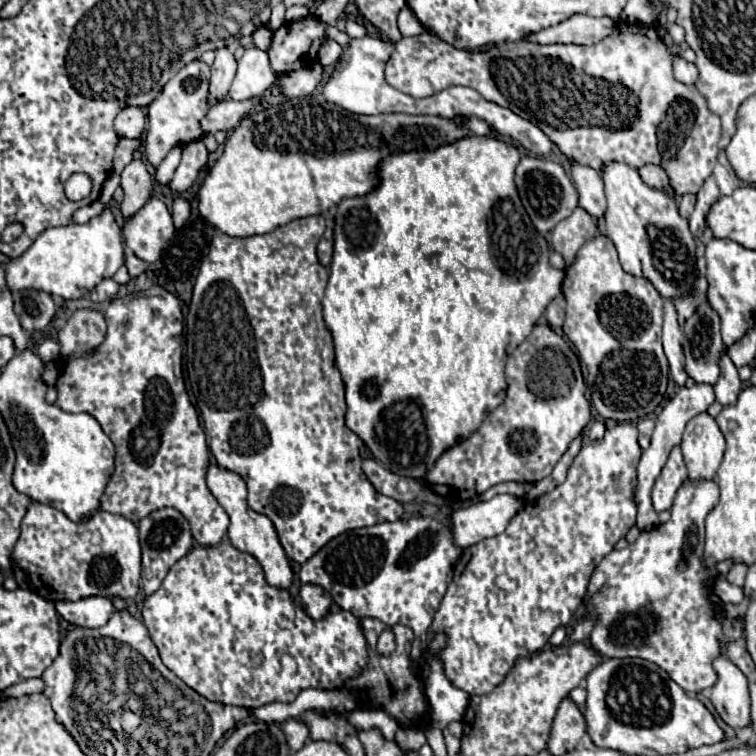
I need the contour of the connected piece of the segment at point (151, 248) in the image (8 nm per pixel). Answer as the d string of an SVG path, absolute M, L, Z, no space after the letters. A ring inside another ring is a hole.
M152 196L136 214L124 220L126 246L144 262L156 262L174 234L172 216L162 200Z

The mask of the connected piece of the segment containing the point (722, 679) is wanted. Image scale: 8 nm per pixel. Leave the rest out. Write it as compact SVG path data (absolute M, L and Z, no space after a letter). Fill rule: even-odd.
M720 652L712 664L718 680L710 688L710 700L720 718L732 728L750 724L750 690L744 672L732 664L724 652Z

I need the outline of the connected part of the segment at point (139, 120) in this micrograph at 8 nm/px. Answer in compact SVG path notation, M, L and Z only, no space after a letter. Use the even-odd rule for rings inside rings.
M126 106L124 110L118 112L114 120L114 130L118 138L140 138L146 128L146 116L142 114L140 108Z

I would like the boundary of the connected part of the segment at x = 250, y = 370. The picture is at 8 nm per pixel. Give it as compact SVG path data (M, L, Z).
M308 216L308 218L292 220L292 222L276 228L274 232L268 232L268 234L262 234L262 236L236 238L236 236L228 236L228 234L216 234L216 238L212 240L210 252L200 266L200 272L198 272L198 278L196 278L196 284L194 284L194 294L192 294L188 318L186 318L188 378L190 378L192 394L196 398L196 406L200 410L202 420L204 420L204 432L208 436L210 452L216 458L216 464L220 468L236 472L246 482L246 486L248 486L248 506L272 520L272 524L278 532L280 544L286 550L286 556L290 560L298 562L298 564L306 562L326 542L330 542L332 538L336 538L338 534L342 534L346 530L374 526L378 522L400 520L400 516L404 514L400 502L430 502L430 504L436 504L436 506L444 504L444 498L440 494L436 494L432 488L428 488L426 484L420 484L412 478L402 478L402 492L400 492L398 490L400 476L386 470L382 464L378 464L372 458L362 460L360 452L358 452L360 438L352 430L348 430L348 426L344 424L344 414L346 414L344 386L342 386L342 378L340 378L338 370L336 370L336 376L334 376L334 342L332 342L332 336L330 336L324 320L322 320L322 300L324 300L324 292L326 292L328 270L318 262L316 246L318 246L318 240L324 234L324 228L326 228L326 222L324 222L322 216Z

